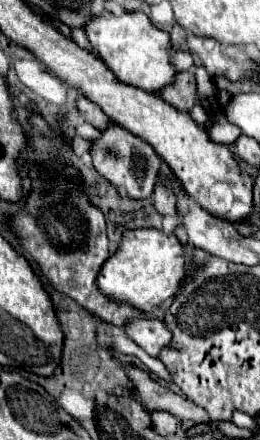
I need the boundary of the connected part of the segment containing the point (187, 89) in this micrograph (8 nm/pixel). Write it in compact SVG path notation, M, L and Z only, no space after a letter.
M179 72L175 76L175 84L165 86L159 96L171 104L173 108L181 110L181 112L189 112L195 104L195 76L191 72Z

